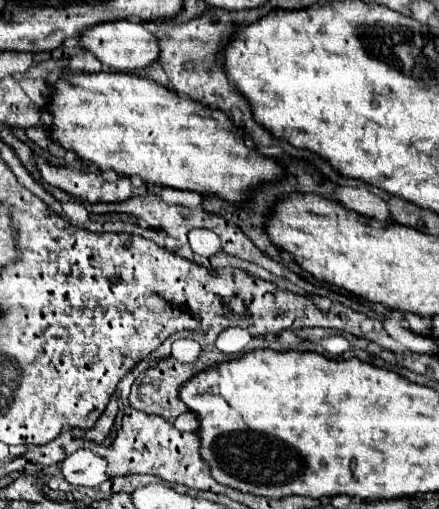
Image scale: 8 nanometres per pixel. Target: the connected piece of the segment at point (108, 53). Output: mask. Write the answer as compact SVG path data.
M116 20L116 22L104 22L88 28L82 34L82 48L96 54L96 58L104 64L104 68L110 70L142 70L156 62L160 54L158 38L148 32L140 22L130 20Z

